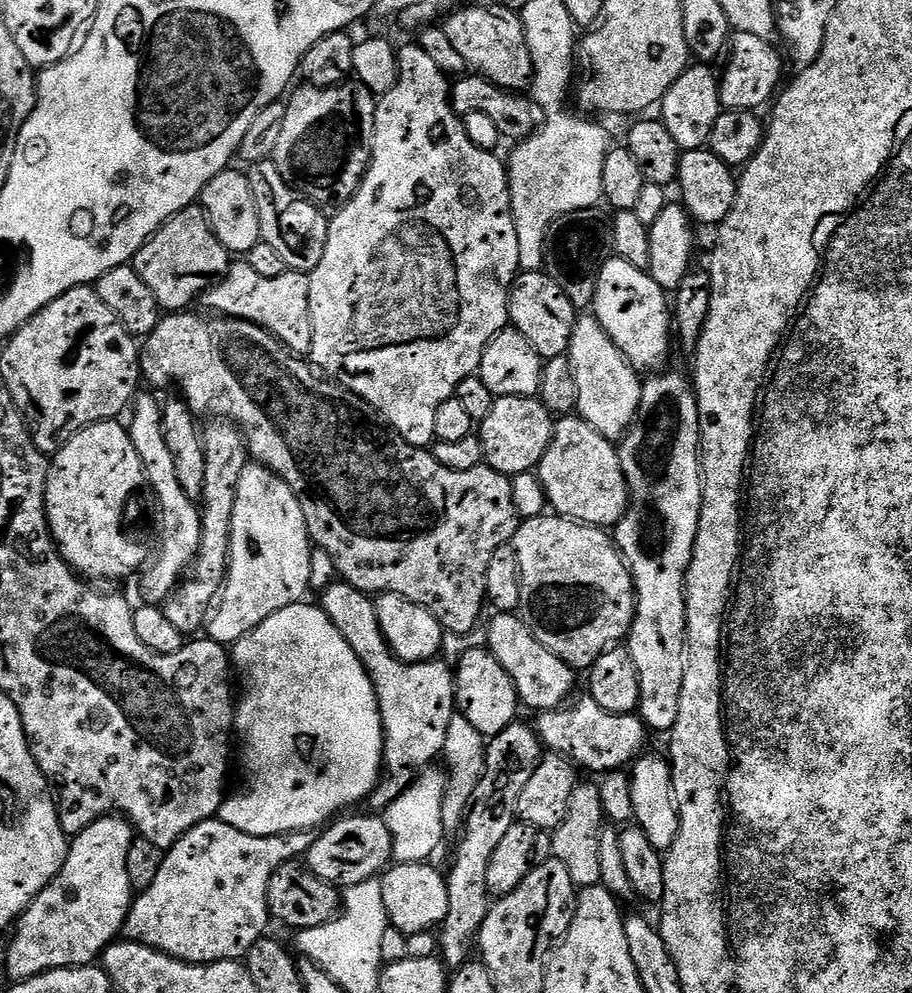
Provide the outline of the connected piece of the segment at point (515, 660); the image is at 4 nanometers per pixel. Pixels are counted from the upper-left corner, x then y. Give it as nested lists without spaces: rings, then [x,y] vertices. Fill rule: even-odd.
[[[501,612],[493,615],[488,624],[488,641],[486,647],[498,662],[502,662],[502,670],[510,674],[510,682],[514,682],[514,690],[518,694],[521,705],[526,709],[533,708],[536,714],[554,712],[563,708],[573,699],[576,688],[577,669],[571,668],[558,654],[546,650],[538,638],[526,626],[519,615]]]

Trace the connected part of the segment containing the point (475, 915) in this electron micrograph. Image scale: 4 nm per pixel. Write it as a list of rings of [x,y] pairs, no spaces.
[[[514,722],[506,726],[497,736],[487,741],[483,753],[484,766],[479,773],[480,781],[472,792],[472,805],[464,820],[464,837],[456,848],[452,869],[447,869],[448,909],[443,924],[438,928],[438,956],[449,969],[455,970],[467,964],[474,952],[474,945],[480,935],[482,922],[490,907],[490,897],[486,886],[486,869],[490,858],[502,842],[506,830],[517,823],[518,797],[526,790],[530,774],[540,764],[542,745],[536,729],[531,723]]]

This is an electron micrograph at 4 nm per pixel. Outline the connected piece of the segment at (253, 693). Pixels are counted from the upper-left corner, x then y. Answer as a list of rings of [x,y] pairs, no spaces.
[[[308,603],[291,604],[278,610],[278,614],[270,614],[270,618],[266,618],[266,622],[262,622],[257,628],[247,632],[230,648],[230,659],[234,665],[235,675],[238,677],[239,688],[234,736],[238,741],[238,756],[240,752],[240,768],[244,771],[244,777],[240,780],[240,789],[233,796],[231,793],[225,799],[224,805],[221,806],[218,813],[218,819],[234,826],[234,830],[242,830],[246,834],[280,836],[283,832],[307,832],[319,829],[348,810],[343,810],[343,808],[348,808],[351,804],[358,803],[359,800],[360,803],[367,801],[382,779],[384,723],[380,713],[380,703],[376,697],[376,687],[372,685],[372,677],[368,675],[358,654],[354,654],[350,642],[346,642],[346,638],[342,638],[338,626],[334,626],[334,622],[330,622],[324,609],[315,603],[312,603],[313,605]]]

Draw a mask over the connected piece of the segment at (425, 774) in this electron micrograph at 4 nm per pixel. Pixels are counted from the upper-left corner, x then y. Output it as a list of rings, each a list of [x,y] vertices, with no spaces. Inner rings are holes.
[[[429,766],[413,780],[399,798],[383,809],[382,819],[392,835],[392,858],[397,864],[419,864],[431,861],[444,840],[444,795],[448,780],[437,766]]]

